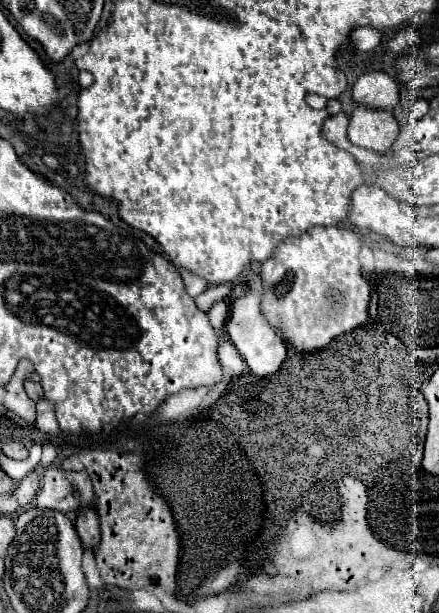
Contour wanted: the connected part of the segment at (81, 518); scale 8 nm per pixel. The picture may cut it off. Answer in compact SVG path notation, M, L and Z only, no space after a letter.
M85 509L77 515L75 521L75 529L79 533L79 539L83 543L85 549L97 549L97 543L101 541L101 533L99 533L99 517L95 513L95 509Z

